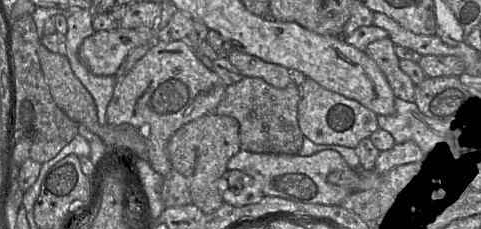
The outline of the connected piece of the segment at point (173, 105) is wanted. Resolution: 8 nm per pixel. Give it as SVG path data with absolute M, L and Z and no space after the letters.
M159 38L130 72L117 79L106 111L110 125L129 124L147 140L148 162L163 177L172 169L168 142L185 124L215 112L226 89L221 78L203 64L185 40Z

